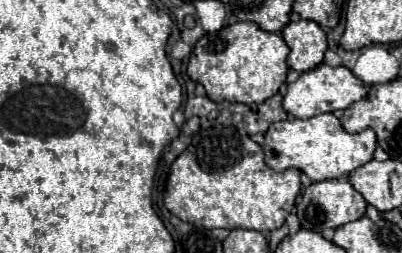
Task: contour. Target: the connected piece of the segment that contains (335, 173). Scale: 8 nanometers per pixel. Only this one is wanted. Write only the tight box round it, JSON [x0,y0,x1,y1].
[262,113,376,181]

